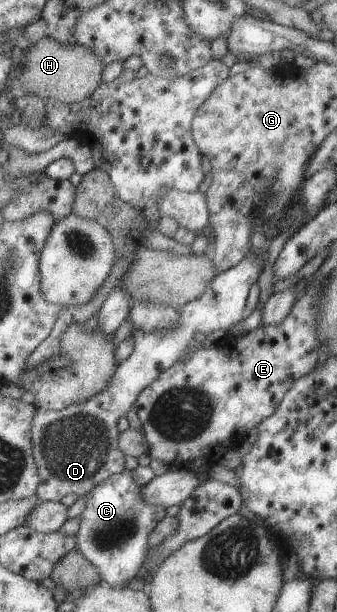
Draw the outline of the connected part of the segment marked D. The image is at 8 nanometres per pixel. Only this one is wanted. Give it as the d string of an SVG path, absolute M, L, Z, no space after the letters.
M257 255L245 256L235 267L216 274L197 299L177 310L179 321L171 329L145 333L132 327L129 337L134 346L130 355L116 367L107 385L85 403L46 412L35 410L29 433L39 478L34 495L39 502L59 501L67 493L81 497L101 481L105 481L109 475L115 475L124 469L123 461L126 456L118 447L117 419L129 411L144 387L179 359L195 333L227 330L244 319L249 287L259 279L263 266L263 261Z

